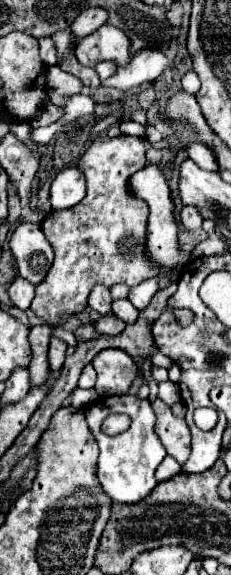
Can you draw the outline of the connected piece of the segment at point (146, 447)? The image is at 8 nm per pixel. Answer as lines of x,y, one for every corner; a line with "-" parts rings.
125,395
121,399
123,401
119,401
119,405
121,403
123,405
119,407
119,411
125,411
125,415
131,417
131,427
125,433
109,437
101,431
103,419
109,413
117,413
117,399
115,399
115,403
111,403
111,401
93,403
91,407
85,409
85,417
87,417
87,423
89,423
93,435
97,437
97,443
99,443
99,473
97,473
97,477
103,485
103,491
115,503
139,503
143,497
147,497
155,489
155,485
157,485
155,471
161,465
161,461
165,459
167,451
153,429
155,415
153,415
151,403
147,399
139,401
133,395

